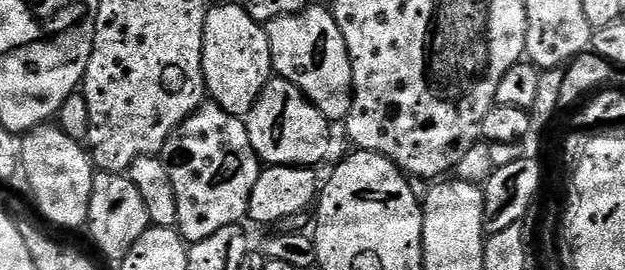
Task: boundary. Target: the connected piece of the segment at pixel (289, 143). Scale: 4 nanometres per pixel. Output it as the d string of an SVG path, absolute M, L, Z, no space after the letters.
M273 78L262 90L262 94L254 102L246 117L248 133L250 134L250 146L265 165L297 164L300 168L317 166L328 156L328 143L332 140L330 121L306 99L288 80Z

